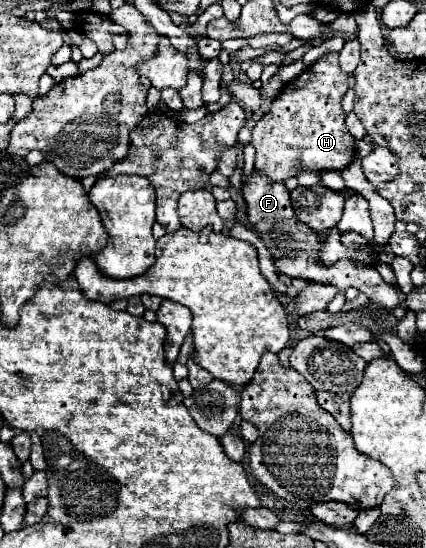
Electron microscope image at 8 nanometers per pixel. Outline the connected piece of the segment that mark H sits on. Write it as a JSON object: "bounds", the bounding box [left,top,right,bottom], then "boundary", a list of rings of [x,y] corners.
{"bounds":[252,53,354,181],"boundary":[[[324,53],[302,75],[286,83],[270,111],[256,123],[252,145],[256,147],[256,169],[274,181],[286,181],[300,169],[342,171],[354,159],[354,137],[344,125],[340,101],[348,91],[348,75],[340,71],[338,53]]]}

